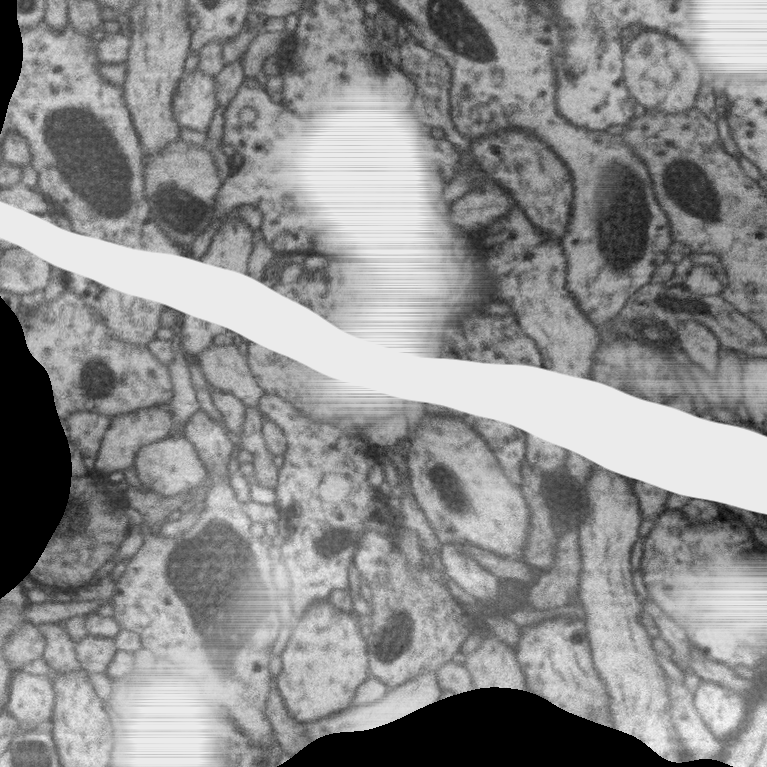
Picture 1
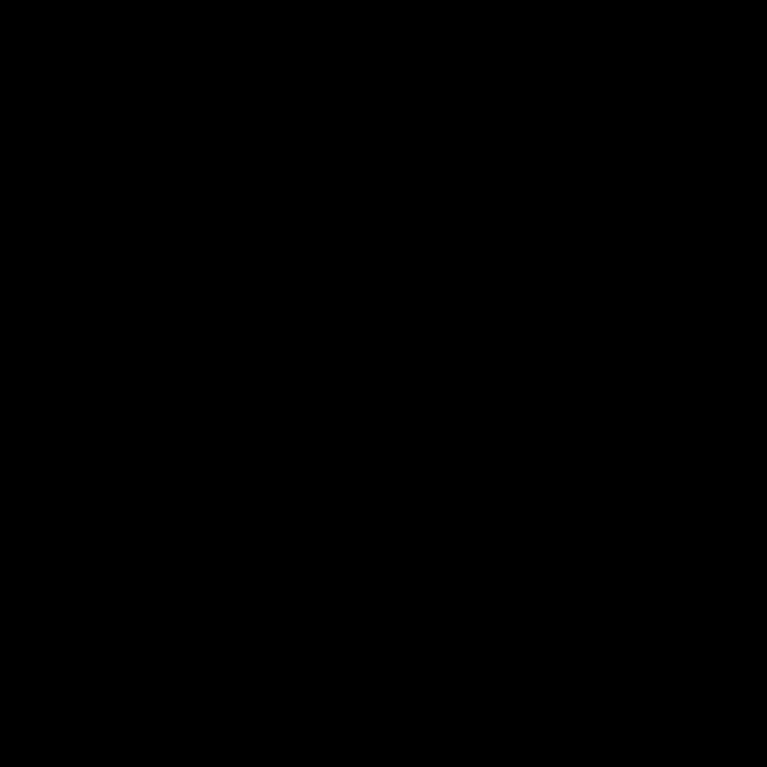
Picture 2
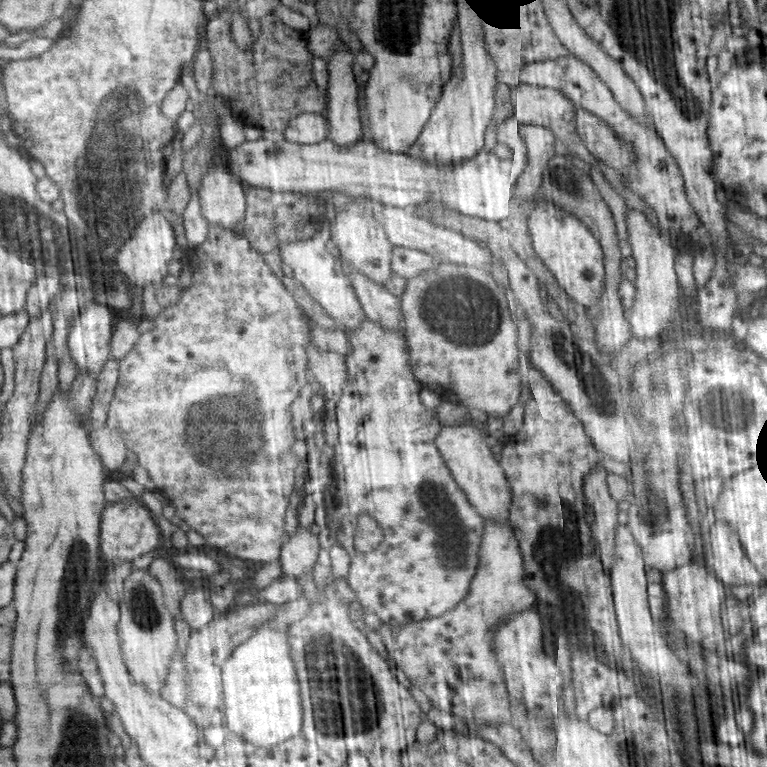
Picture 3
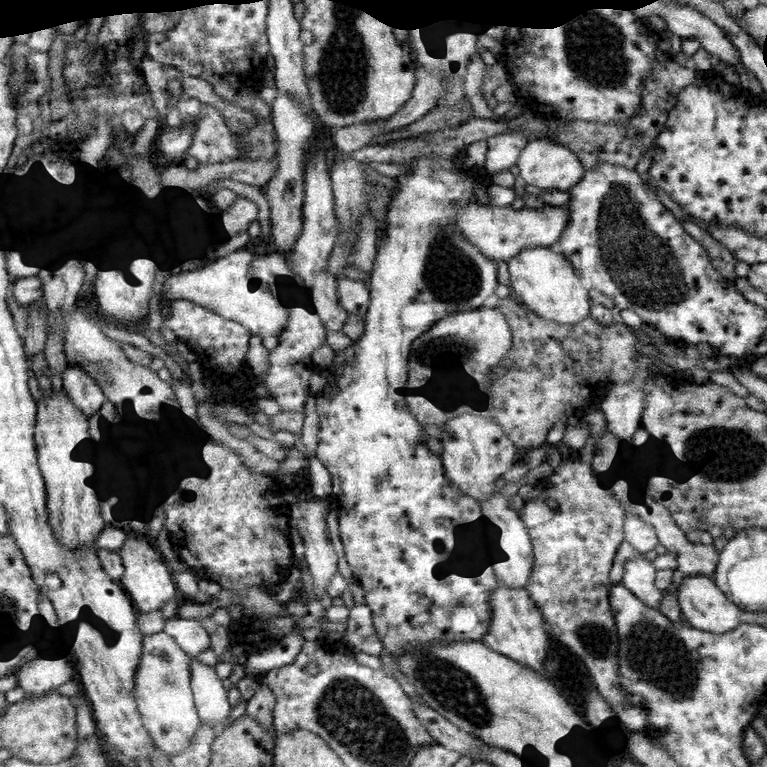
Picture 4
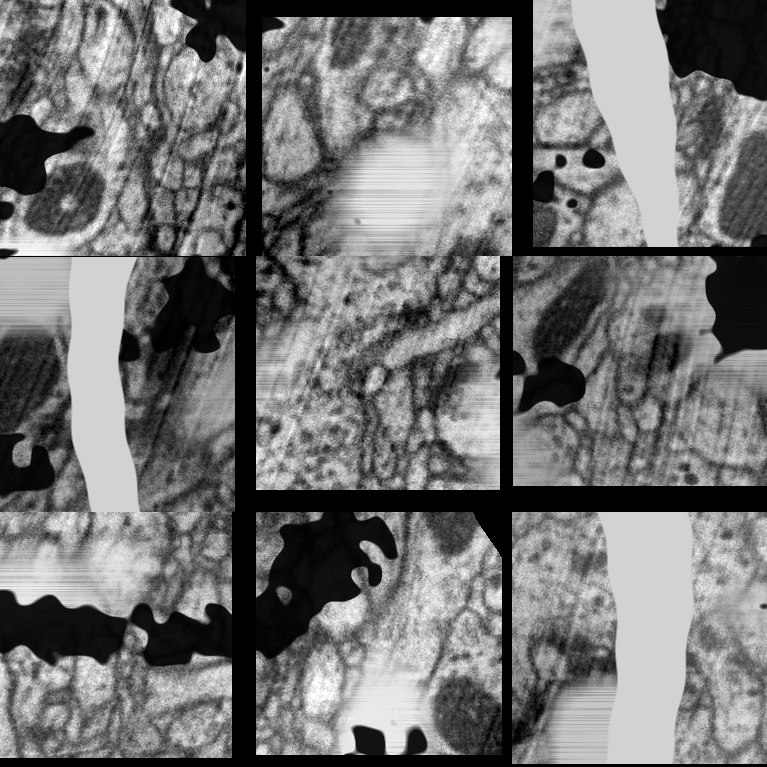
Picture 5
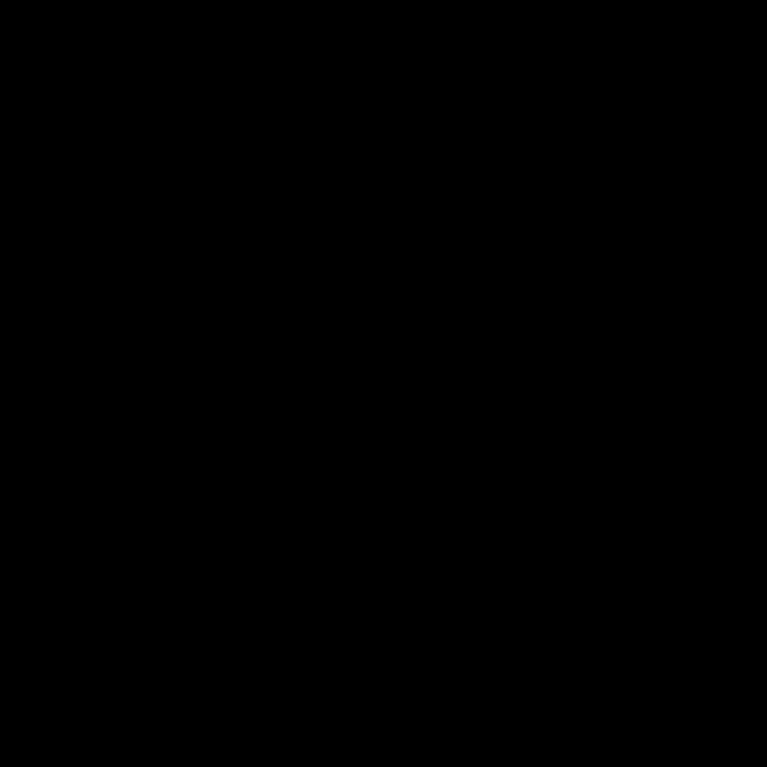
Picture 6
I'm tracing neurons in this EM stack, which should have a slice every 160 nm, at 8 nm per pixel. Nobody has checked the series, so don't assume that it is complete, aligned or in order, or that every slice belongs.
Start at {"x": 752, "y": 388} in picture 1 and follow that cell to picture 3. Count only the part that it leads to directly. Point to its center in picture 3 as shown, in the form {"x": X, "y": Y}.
{"x": 695, "y": 595}

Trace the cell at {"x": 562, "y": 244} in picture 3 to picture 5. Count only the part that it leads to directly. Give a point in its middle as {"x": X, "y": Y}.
{"x": 627, "y": 214}

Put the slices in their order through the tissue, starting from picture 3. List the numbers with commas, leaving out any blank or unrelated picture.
3, 4, 5, 1

